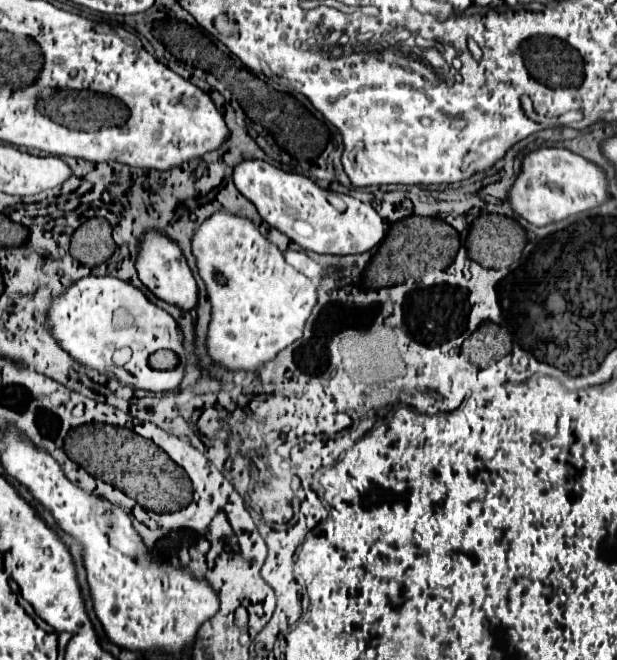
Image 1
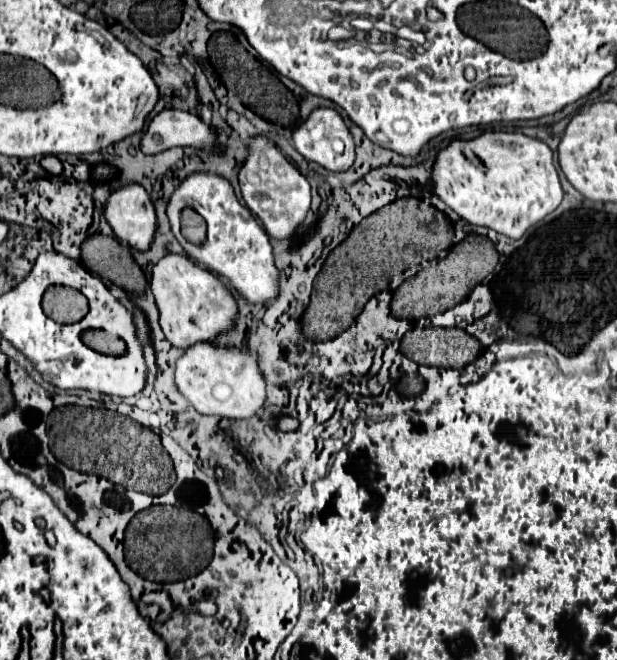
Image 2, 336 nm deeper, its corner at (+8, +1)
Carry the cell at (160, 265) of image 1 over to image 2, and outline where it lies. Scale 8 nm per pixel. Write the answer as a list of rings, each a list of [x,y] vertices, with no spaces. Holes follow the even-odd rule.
[[[128,185],[114,191],[108,199],[104,215],[122,243],[140,253],[150,249],[158,219],[150,195],[142,185]]]

